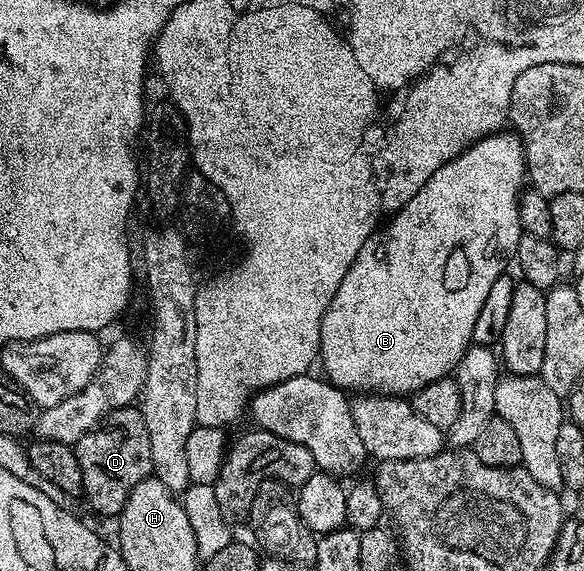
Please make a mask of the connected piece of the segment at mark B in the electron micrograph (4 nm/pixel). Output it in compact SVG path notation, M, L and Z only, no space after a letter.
M501 130L493 132L492 135L482 138L476 144L471 144L460 156L456 156L450 162L446 162L446 166L442 166L438 170L434 170L430 182L426 182L426 186L422 186L422 190L418 194L414 194L414 198L410 198L410 202L406 202L406 206L402 206L402 210L398 210L395 216L391 217L383 226L376 229L376 232L366 242L366 246L362 246L362 250L358 250L358 258L350 266L350 270L346 270L346 278L342 278L342 286L338 286L338 294L334 294L334 298L330 302L330 306L326 310L326 314L322 318L322 326L320 327L320 355L319 363L324 363L323 375L327 377L331 383L335 384L341 390L347 390L352 394L383 394L385 396L398 396L401 398L411 397L413 392L422 390L424 386L430 382L438 382L445 379L449 374L455 373L456 364L462 358L462 354L472 344L472 335L474 334L474 321L478 319L478 314L482 311L482 302L486 302L487 296L490 294L490 286L494 286L494 282L498 282L498 278L505 275L504 268L515 257L516 247L522 235L520 226L520 194L526 184L526 169L524 156L524 143L512 130Z

